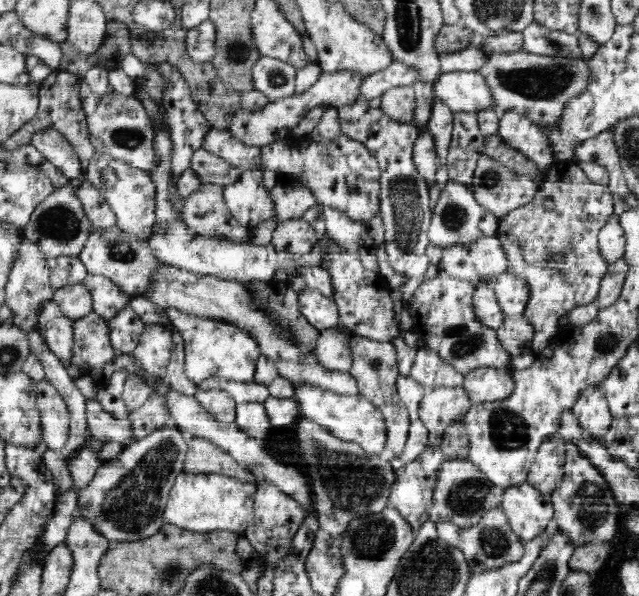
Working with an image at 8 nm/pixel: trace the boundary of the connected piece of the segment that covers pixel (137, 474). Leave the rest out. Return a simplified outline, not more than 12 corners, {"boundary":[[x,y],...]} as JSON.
{"boundary":[[169,423],[99,468],[77,512],[113,542],[165,523],[187,441]]}

